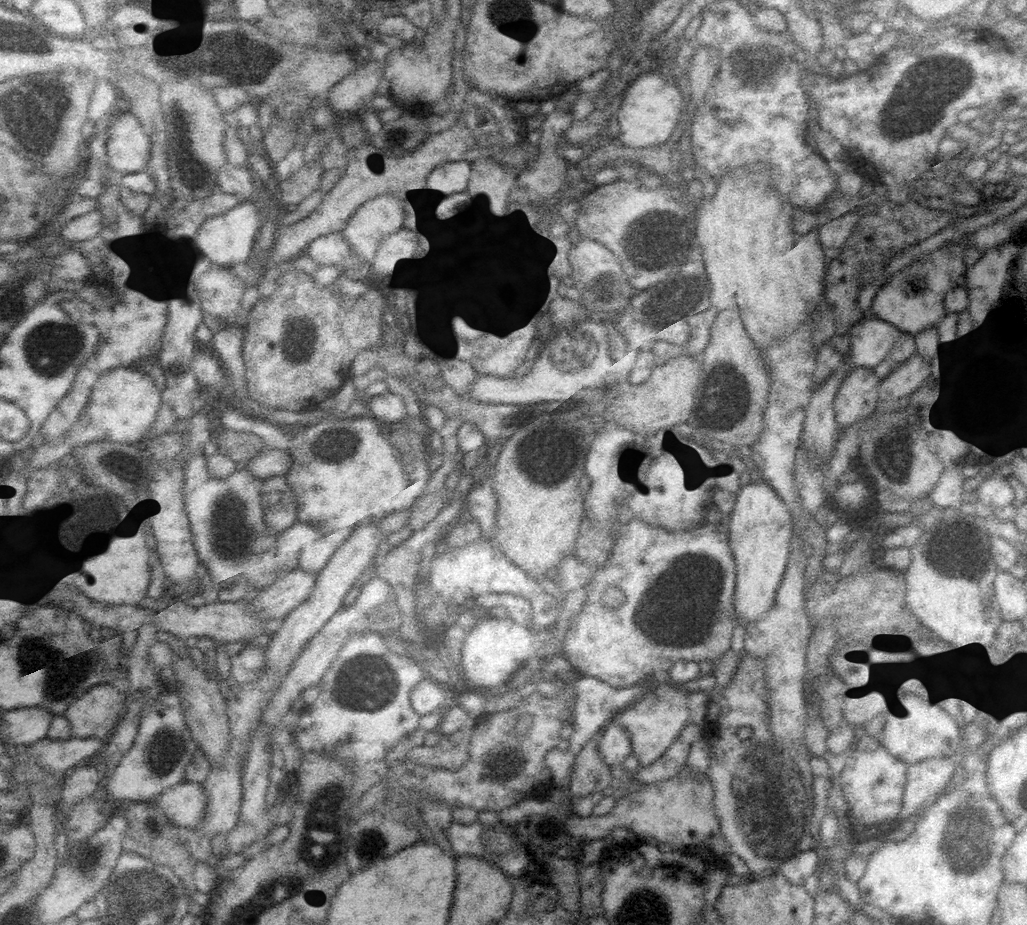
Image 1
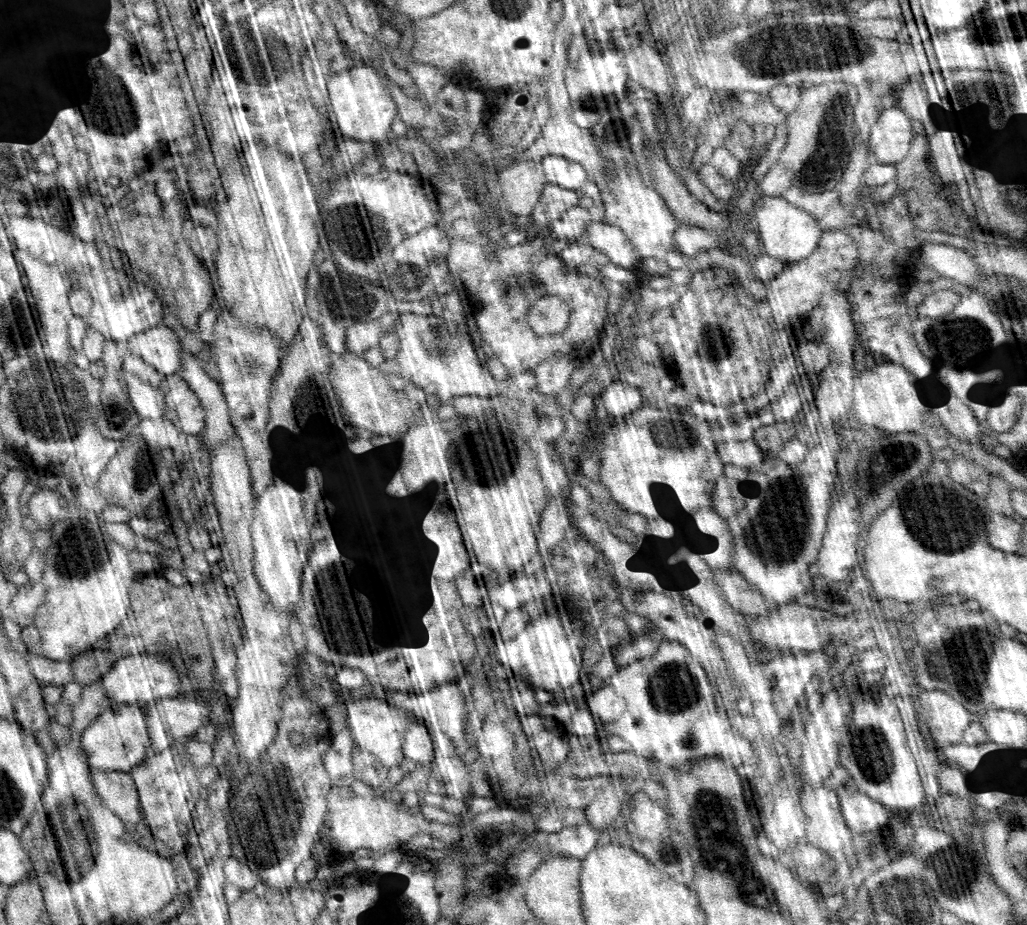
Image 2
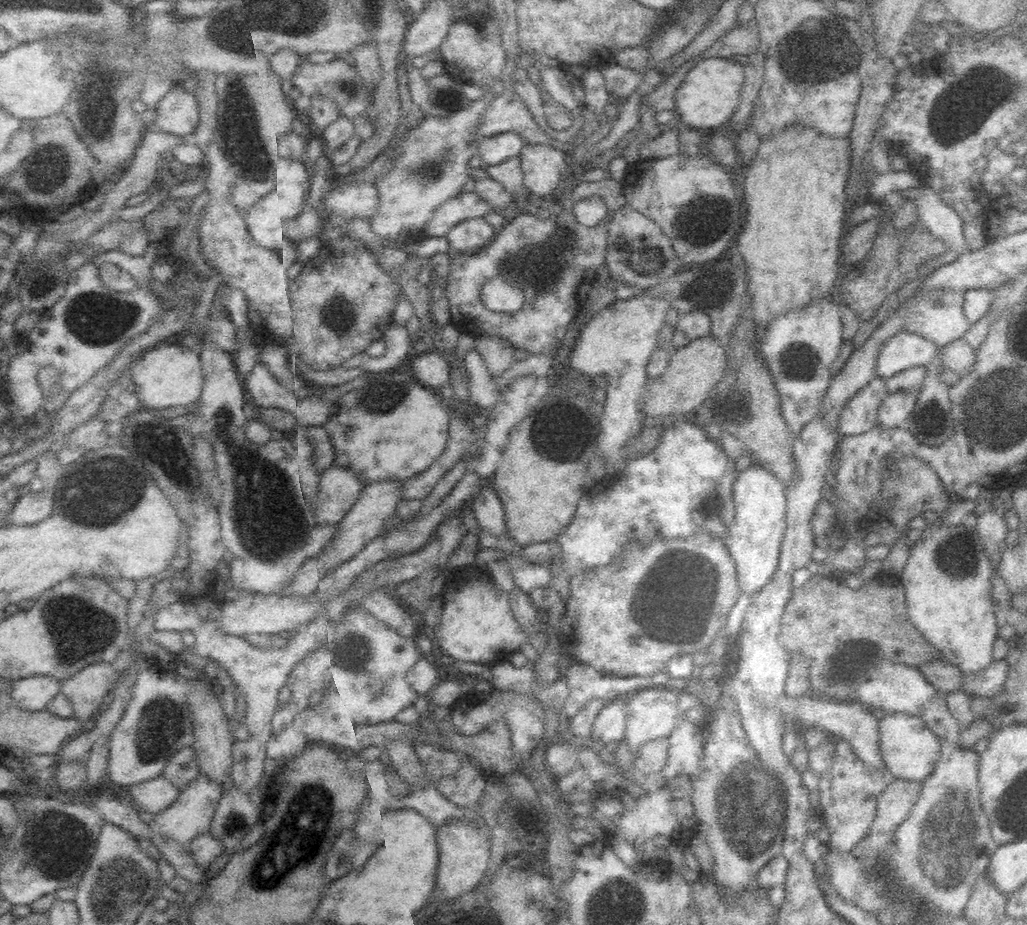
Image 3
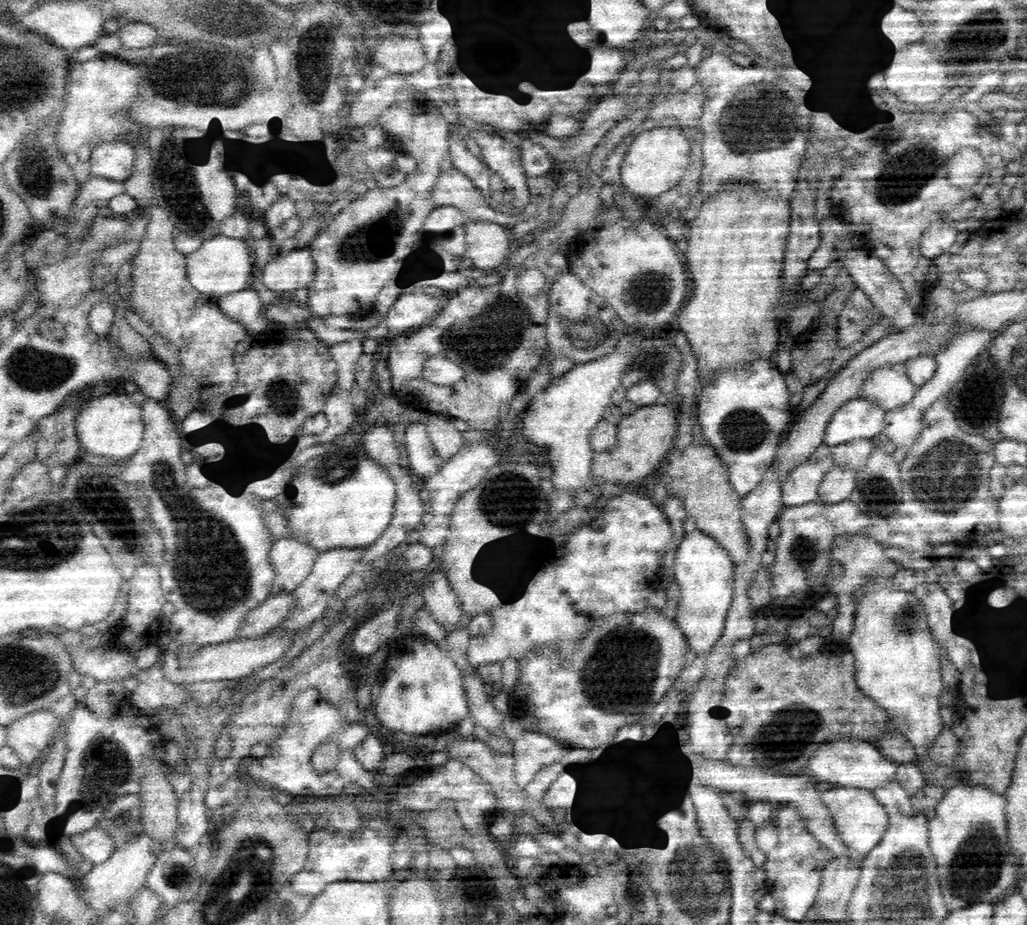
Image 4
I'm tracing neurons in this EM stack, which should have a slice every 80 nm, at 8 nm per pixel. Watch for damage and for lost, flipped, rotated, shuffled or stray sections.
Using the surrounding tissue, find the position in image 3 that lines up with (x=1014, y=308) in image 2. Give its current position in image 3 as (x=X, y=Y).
(x=46, y=278)

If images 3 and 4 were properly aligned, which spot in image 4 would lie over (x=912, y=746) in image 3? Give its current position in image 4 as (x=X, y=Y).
(x=860, y=815)

